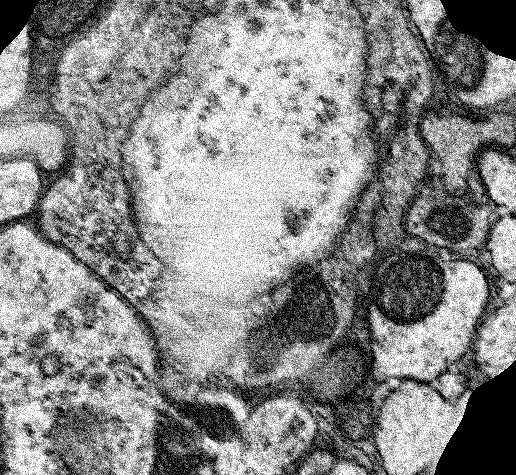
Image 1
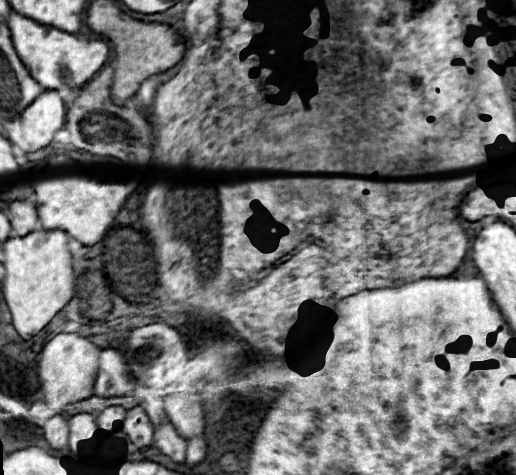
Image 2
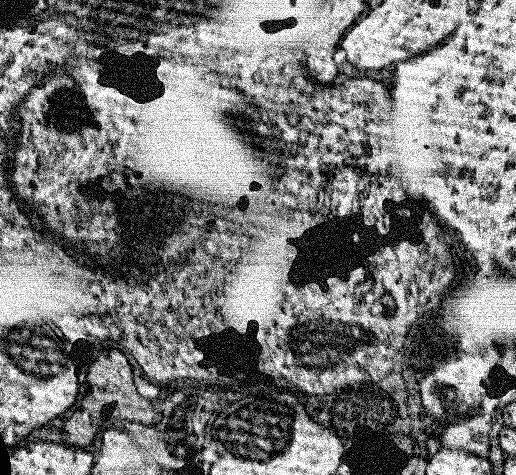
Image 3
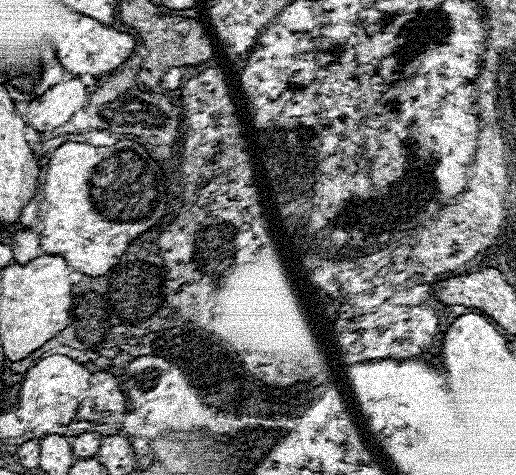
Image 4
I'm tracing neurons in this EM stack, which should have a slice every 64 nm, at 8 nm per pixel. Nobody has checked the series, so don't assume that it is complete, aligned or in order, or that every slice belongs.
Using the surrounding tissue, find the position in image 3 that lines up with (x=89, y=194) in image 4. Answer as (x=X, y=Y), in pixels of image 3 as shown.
(x=264, y=460)

